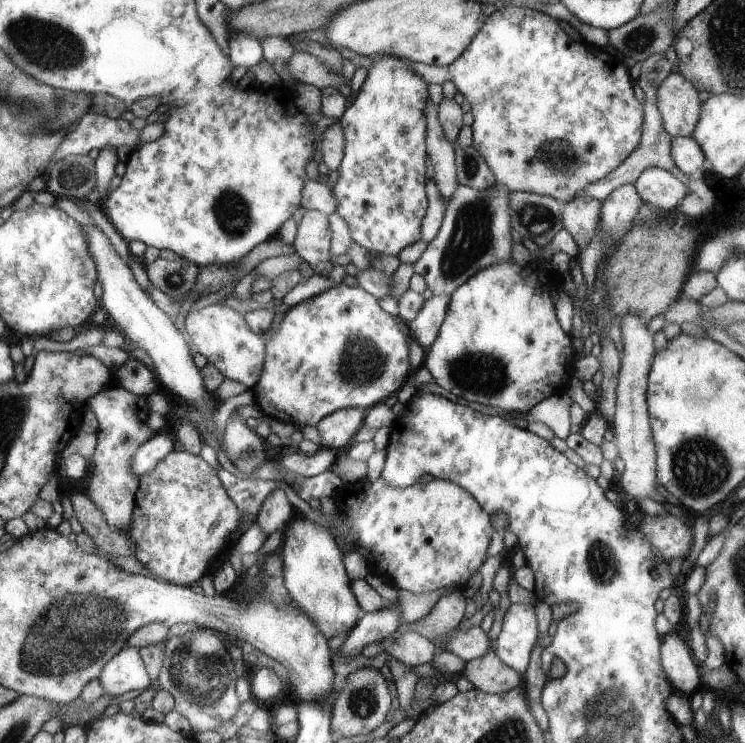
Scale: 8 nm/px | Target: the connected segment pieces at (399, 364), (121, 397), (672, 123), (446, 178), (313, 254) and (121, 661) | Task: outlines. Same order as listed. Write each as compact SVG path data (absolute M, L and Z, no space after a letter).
M345 283L290 307L280 328L267 336L267 360L259 384L252 389L259 410L273 420L316 426L324 417L344 408L369 409L398 392L410 372L408 340L395 316L386 314L375 295Z
M118 386L108 387L92 397L89 410L96 414L98 429L95 432L97 443L92 455L92 472L88 480L88 496L100 508L105 521L119 531L127 532L132 524L135 496L140 486L140 476L132 472L132 456L140 446L144 446L158 431L148 426L149 410L144 400L132 392Z
M676 70L662 81L658 89L658 108L664 130L671 137L693 138L703 106L698 93L694 85Z
M428 106L428 150L431 151L432 164L434 166L433 180L442 198L448 200L454 196L454 192L460 186L455 166L455 148L450 142L444 140L442 126L438 120L436 106Z
M306 209L297 225L295 252L308 262L314 274L330 278L334 268L331 260L331 222L328 215L316 209Z
M126 646L104 665L98 679L105 693L111 697L130 690L146 690L153 682L139 649Z

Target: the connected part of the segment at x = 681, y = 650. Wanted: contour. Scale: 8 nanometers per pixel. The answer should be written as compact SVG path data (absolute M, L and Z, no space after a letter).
M676 631L663 637L663 648L660 662L663 664L667 678L670 680L676 693L692 696L692 692L700 686L698 664L692 658L688 644L676 636Z

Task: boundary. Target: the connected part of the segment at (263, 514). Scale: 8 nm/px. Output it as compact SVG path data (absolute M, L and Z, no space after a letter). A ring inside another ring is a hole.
M280 485L264 499L256 521L258 526L264 530L264 534L269 537L277 530L283 530L290 518L295 516L295 513L296 511L288 500L283 485Z

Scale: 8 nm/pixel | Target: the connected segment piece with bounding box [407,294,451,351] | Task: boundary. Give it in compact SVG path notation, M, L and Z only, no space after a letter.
M448 294L432 296L424 301L420 314L407 324L409 332L424 350L430 350L439 337L439 330L447 318L447 308L451 304Z

